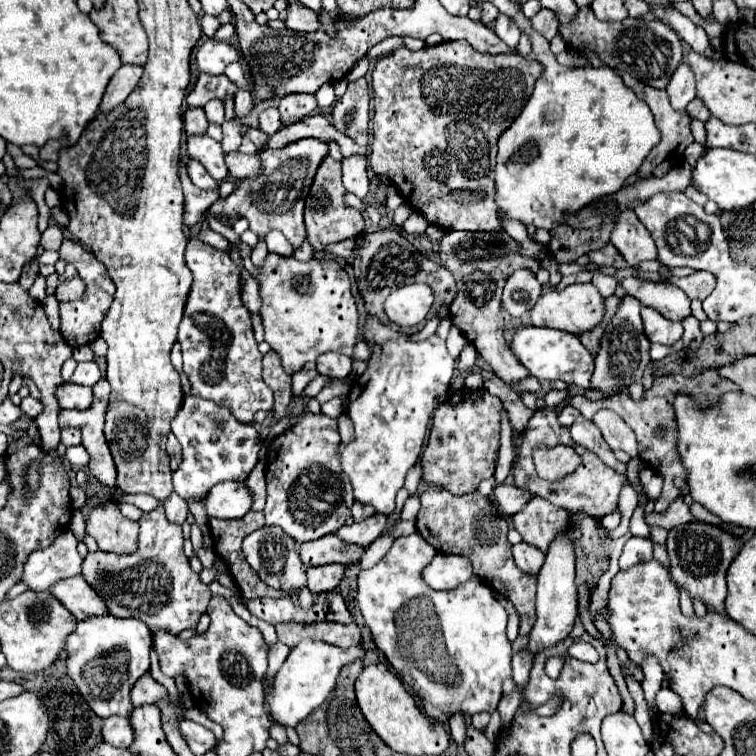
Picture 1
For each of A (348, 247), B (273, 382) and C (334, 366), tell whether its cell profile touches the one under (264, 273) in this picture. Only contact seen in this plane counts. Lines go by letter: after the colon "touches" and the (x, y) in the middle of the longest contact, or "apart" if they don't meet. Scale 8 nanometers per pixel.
A: touches (334, 256)
B: touches (280, 363)
C: touches (334, 351)

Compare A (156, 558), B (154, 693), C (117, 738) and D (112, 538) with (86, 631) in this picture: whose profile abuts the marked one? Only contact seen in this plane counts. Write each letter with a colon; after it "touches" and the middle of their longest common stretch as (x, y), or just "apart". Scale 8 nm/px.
A: touches (132, 617)
B: touches (131, 689)
C: touches (117, 715)
D: apart

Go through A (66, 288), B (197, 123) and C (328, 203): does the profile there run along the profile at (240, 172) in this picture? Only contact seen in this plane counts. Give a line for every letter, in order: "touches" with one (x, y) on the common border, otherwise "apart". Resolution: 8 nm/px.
A: apart
B: apart
C: apart

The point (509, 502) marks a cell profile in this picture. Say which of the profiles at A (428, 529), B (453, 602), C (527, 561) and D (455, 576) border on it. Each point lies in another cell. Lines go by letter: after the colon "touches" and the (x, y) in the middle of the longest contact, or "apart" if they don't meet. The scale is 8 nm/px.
A: touches (498, 510)
B: apart
C: apart
D: apart

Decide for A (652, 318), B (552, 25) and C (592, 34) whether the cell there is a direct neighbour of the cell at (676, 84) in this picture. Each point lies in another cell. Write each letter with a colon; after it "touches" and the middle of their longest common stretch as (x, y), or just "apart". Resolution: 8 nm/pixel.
A: apart
B: apart
C: touches (672, 74)

